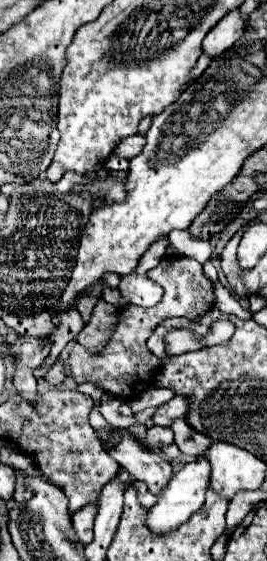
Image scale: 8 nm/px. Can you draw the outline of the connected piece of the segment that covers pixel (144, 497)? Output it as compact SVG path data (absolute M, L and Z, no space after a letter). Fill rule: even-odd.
M135 482L133 486L137 488L137 500L139 500L139 504L143 504L143 508L147 508L147 504L155 502L155 496L147 490L145 482Z

